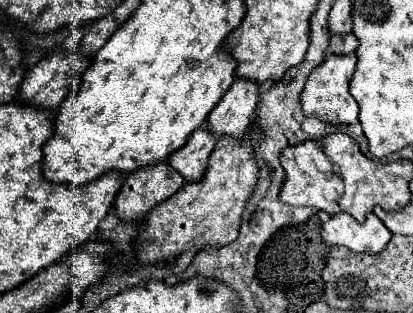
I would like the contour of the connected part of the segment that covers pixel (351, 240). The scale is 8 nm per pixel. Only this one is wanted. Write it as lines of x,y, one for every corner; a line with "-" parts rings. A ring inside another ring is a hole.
339,213
321,225
321,237
331,247
343,245
355,253
373,255
379,253
383,247
387,247
391,231
373,213
367,215
365,223
357,223
347,213

